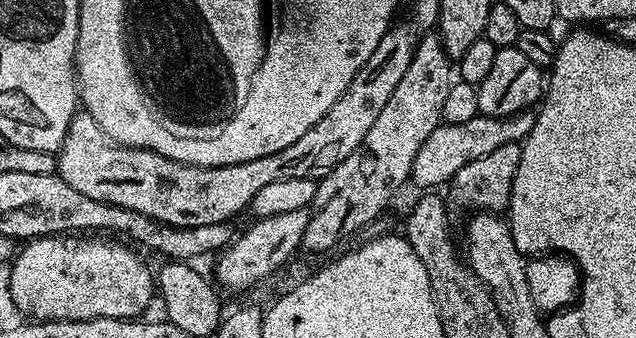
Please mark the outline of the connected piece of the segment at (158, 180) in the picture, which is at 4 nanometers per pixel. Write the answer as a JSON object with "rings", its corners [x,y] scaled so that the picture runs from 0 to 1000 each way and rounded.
{"rings":[[[640,74],[626,77],[612,86],[601,118],[594,118],[594,142],[582,154],[582,178],[557,237],[550,237],[544,272],[538,272],[519,331],[513,331],[513,343],[506,343],[481,402],[456,426],[456,438],[443,438],[443,450],[406,462],[406,473],[387,473],[387,485],[307,491],[267,473],[239,444],[187,432],[167,388],[154,379],[140,337],[121,331],[91,447],[88,497],[94,527],[104,533],[110,556],[129,568],[129,580],[142,580],[142,592],[204,615],[264,669],[299,678],[308,666],[366,651],[371,633],[392,618],[399,580],[418,547],[469,524],[511,527],[524,497],[538,485],[538,473],[544,473],[544,462],[550,462],[550,450],[572,423],[575,391],[582,391],[601,317],[613,299],[619,260],[626,260],[654,148],[656,104]]]}

